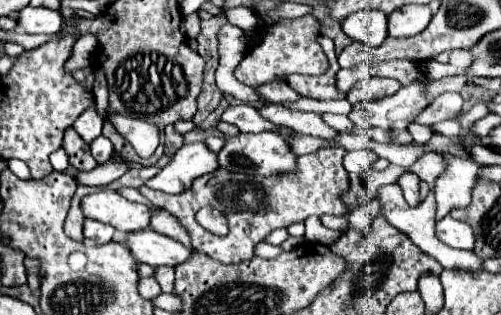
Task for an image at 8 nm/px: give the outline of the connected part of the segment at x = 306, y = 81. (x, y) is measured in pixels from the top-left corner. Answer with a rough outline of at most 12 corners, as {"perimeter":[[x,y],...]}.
{"perimeter":[[318,36],[328,48],[328,72],[322,76],[288,76],[286,82],[304,98],[344,98],[336,88],[340,66],[334,42]]}

